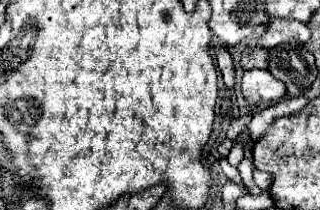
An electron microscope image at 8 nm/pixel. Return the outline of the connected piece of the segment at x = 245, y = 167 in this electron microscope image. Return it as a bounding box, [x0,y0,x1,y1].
[237,143,255,188]

